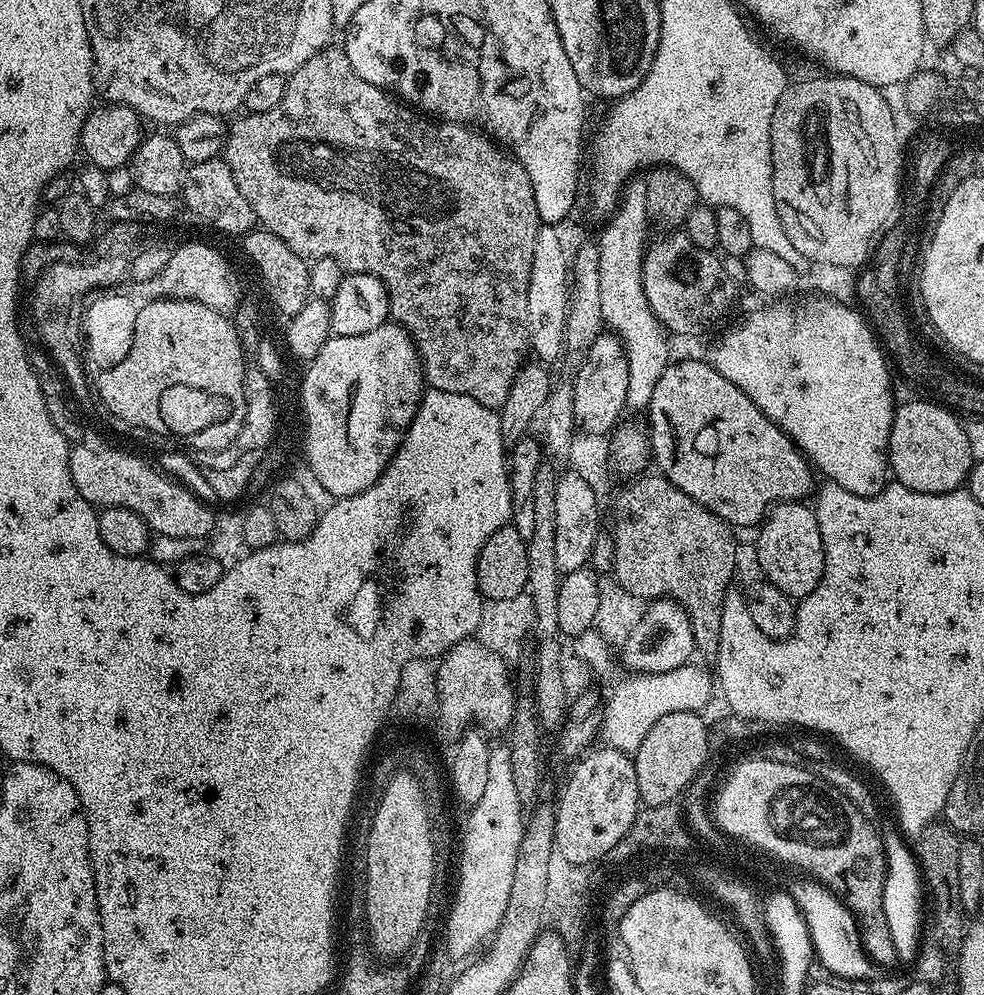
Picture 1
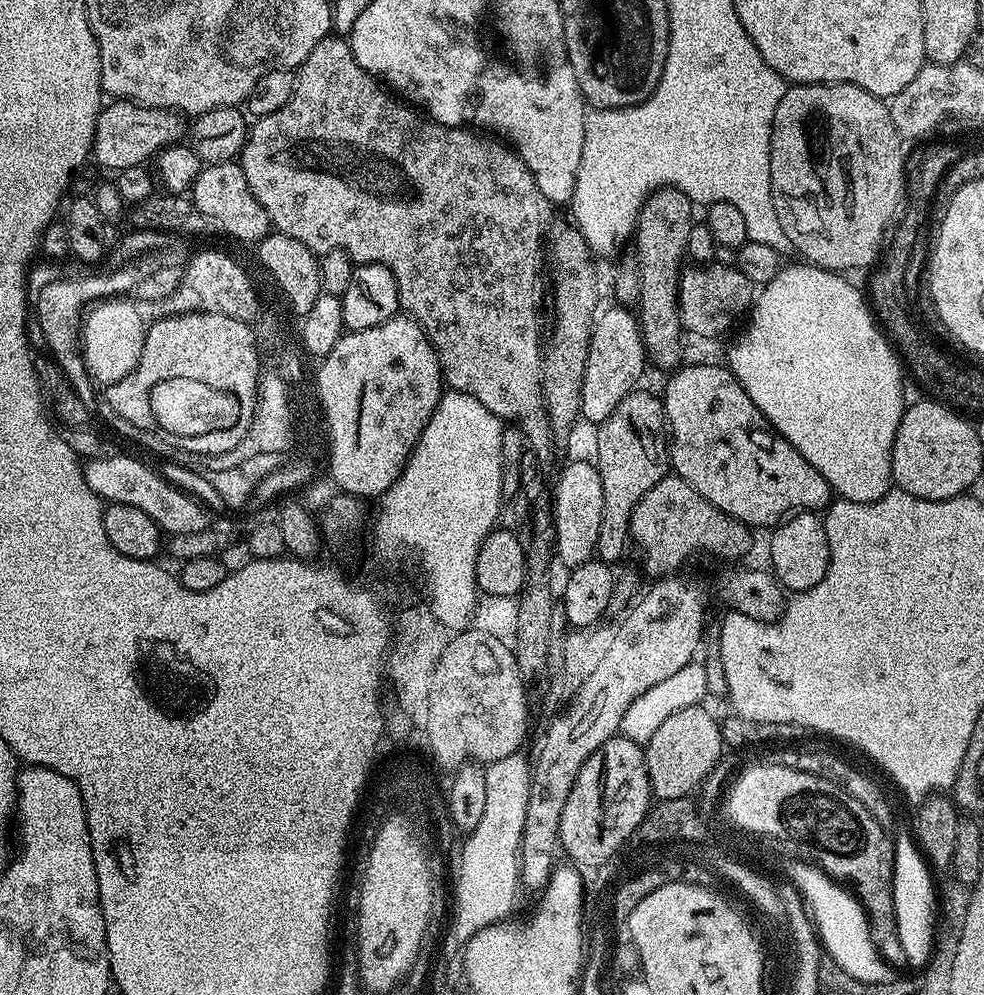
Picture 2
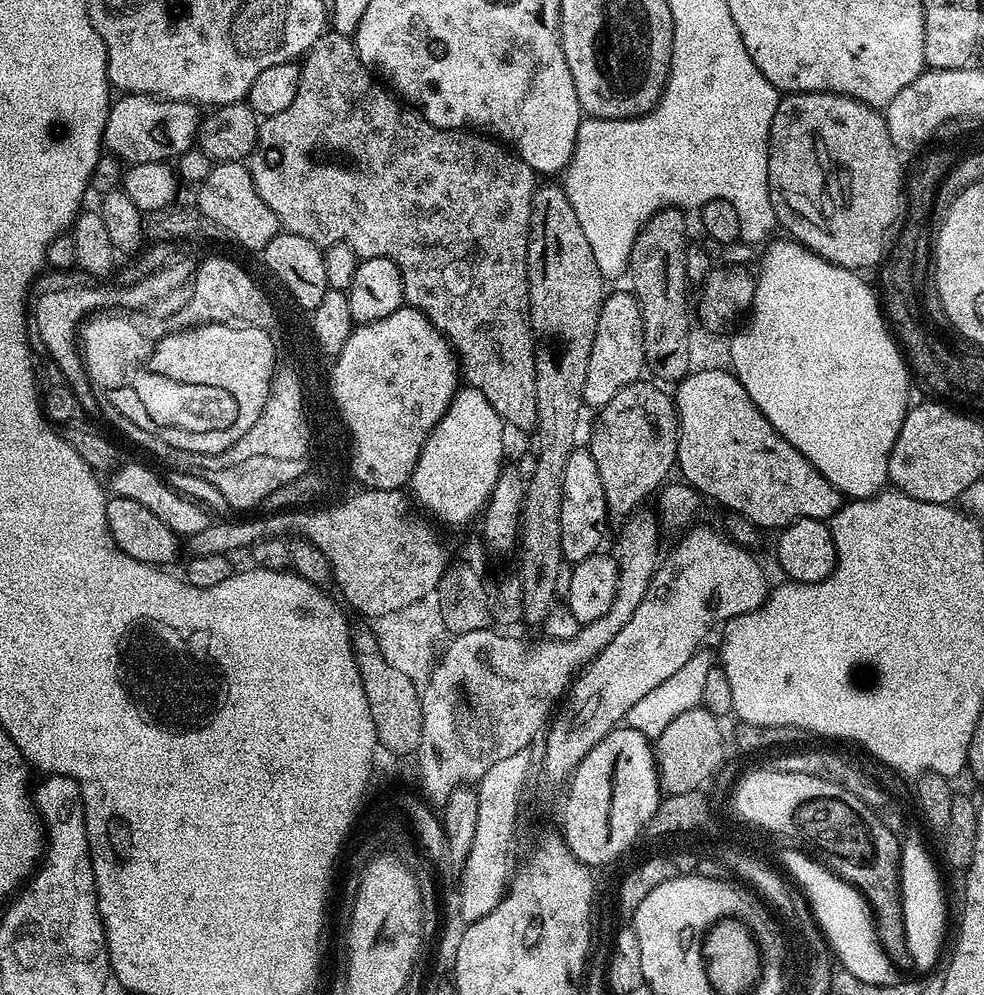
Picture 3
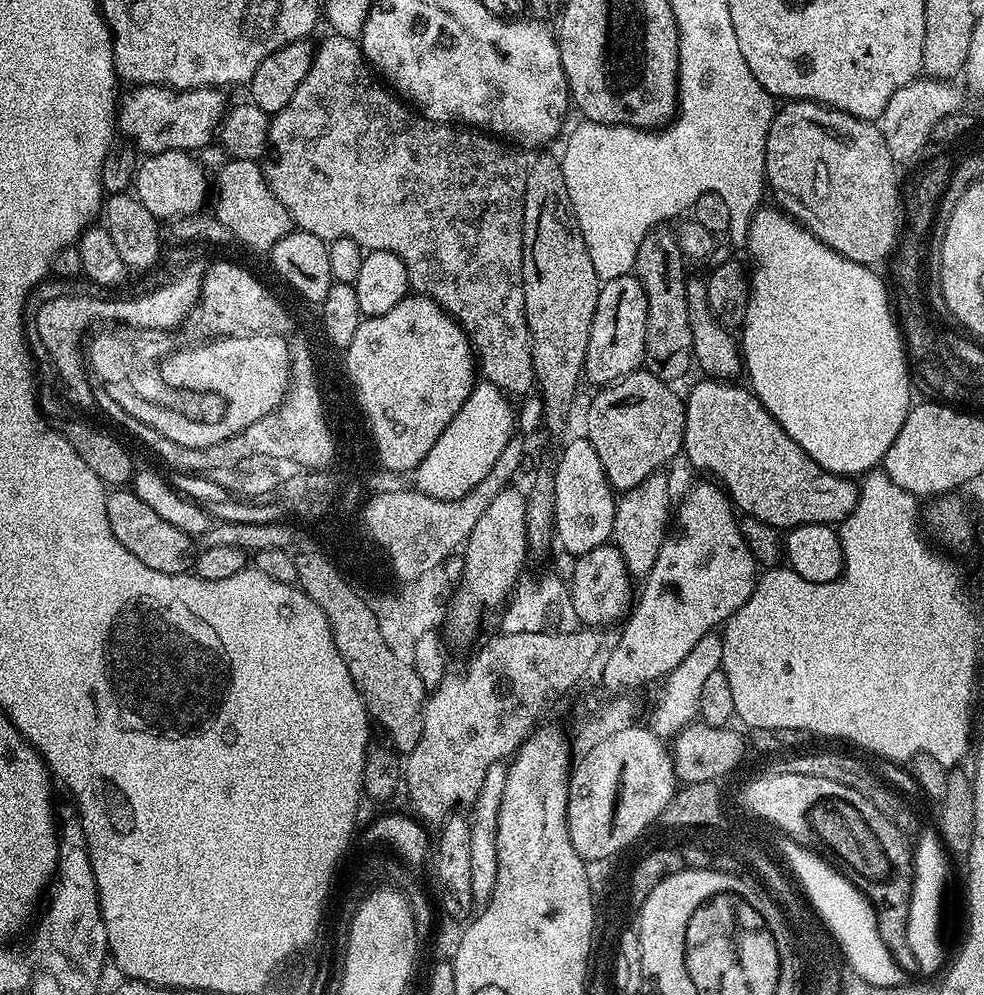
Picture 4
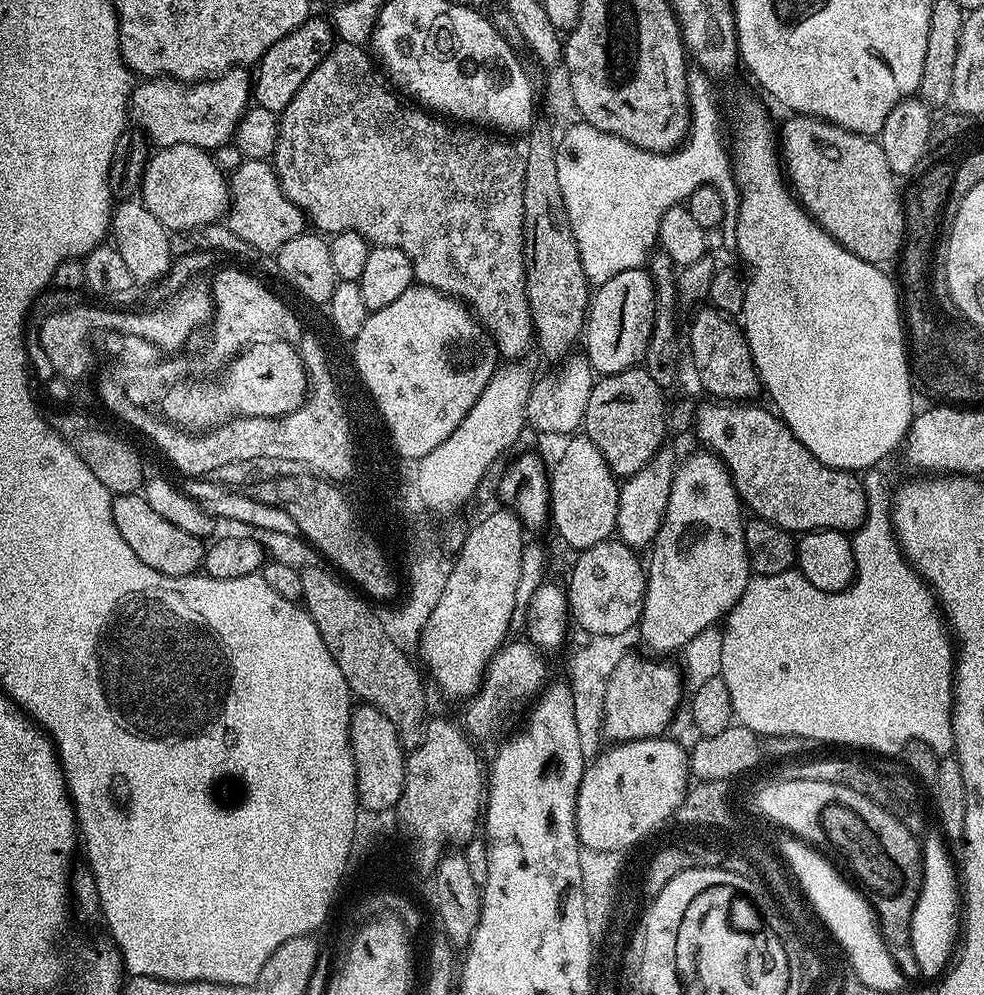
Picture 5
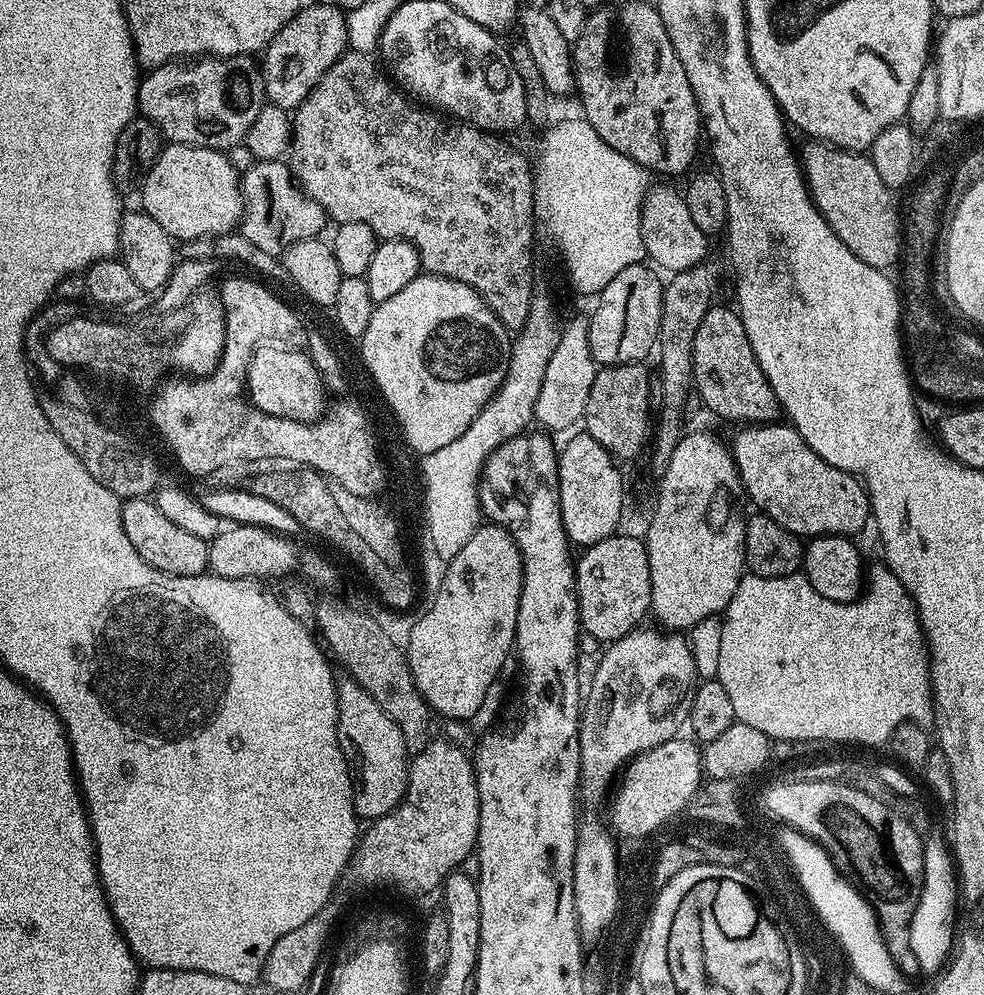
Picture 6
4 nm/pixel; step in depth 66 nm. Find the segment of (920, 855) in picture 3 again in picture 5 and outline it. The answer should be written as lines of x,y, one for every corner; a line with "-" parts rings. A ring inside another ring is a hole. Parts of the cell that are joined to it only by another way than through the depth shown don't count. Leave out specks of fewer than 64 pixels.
932,832
923,839
921,847
923,884
915,904
914,918
911,919
911,948
924,978
937,979
947,969
952,960
954,942
956,940
957,943
960,934
958,902
960,900
961,903
962,898
958,872
954,870
945,845
945,839
939,833

